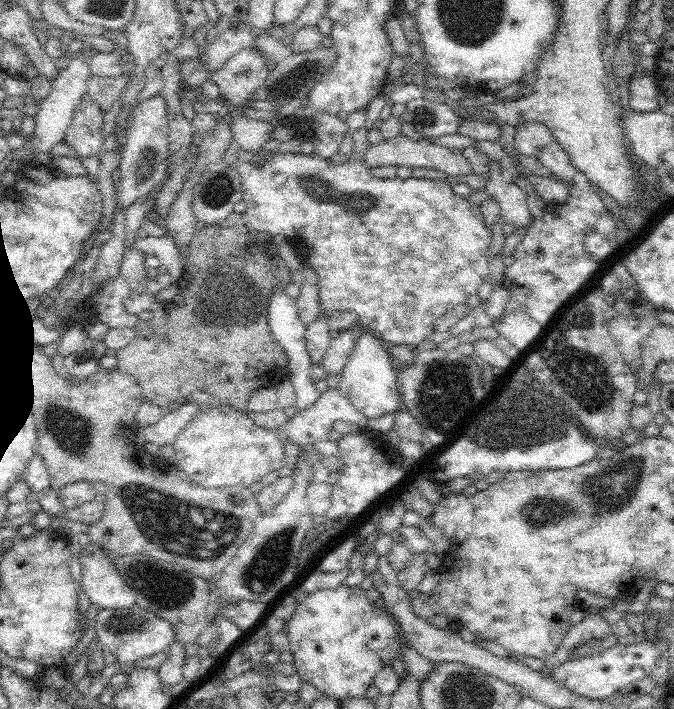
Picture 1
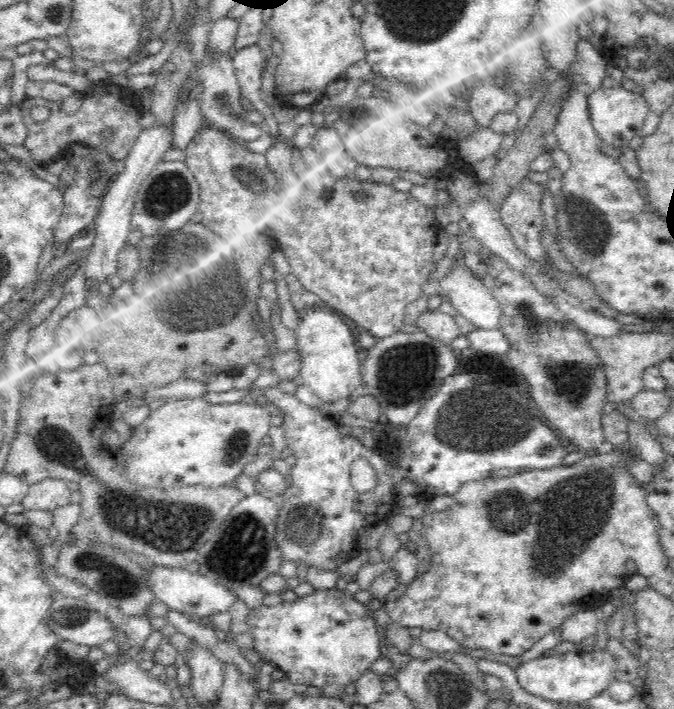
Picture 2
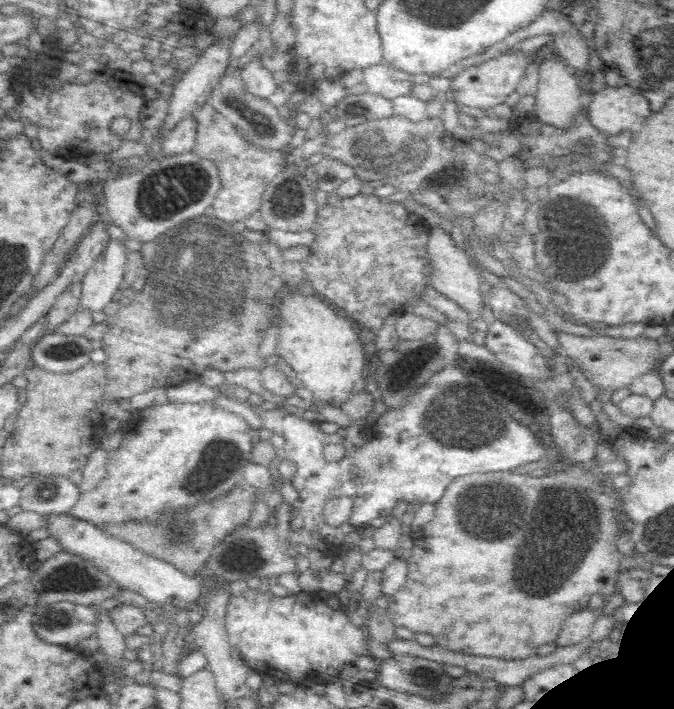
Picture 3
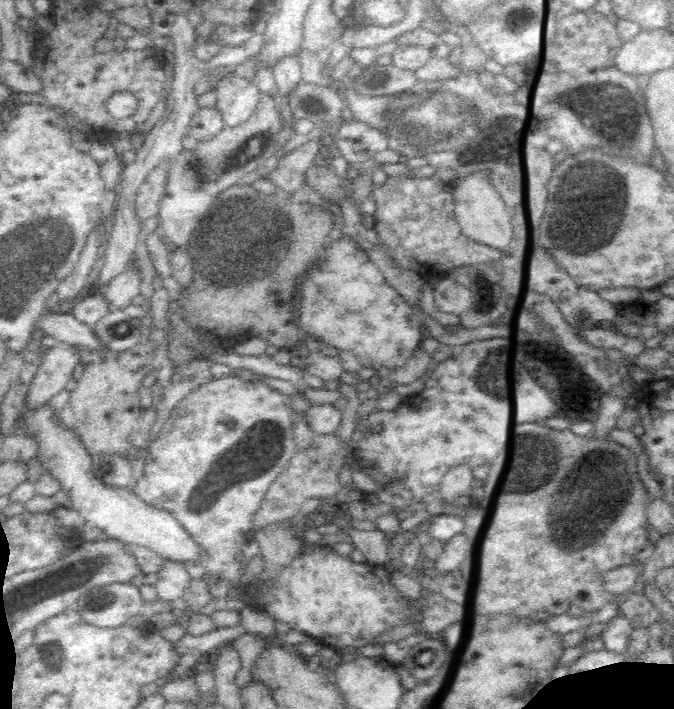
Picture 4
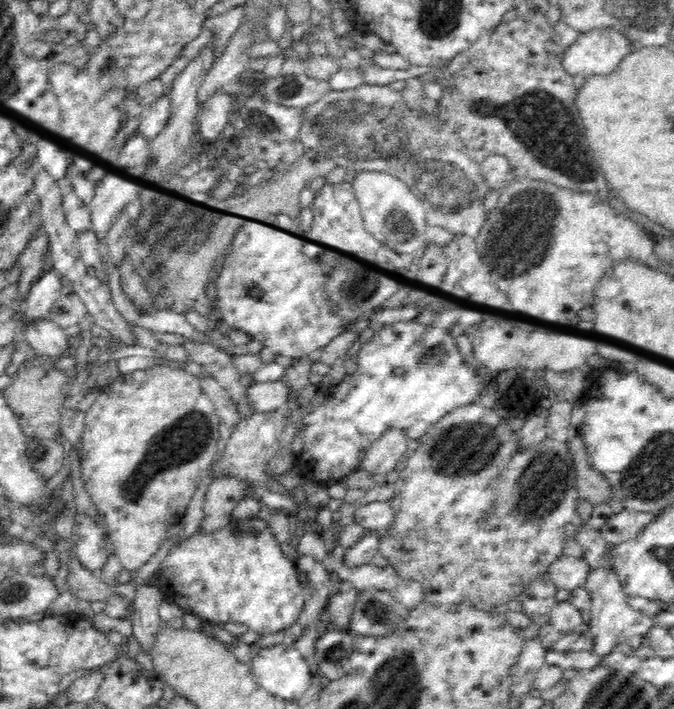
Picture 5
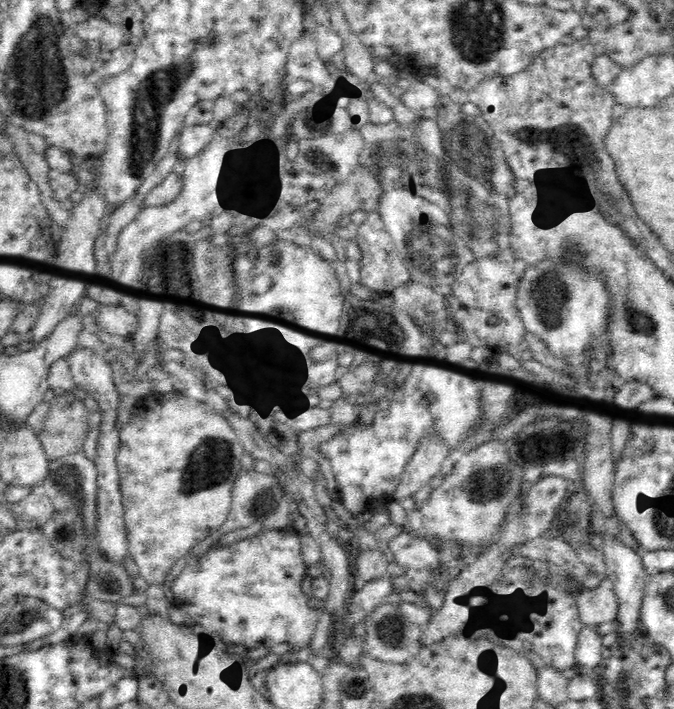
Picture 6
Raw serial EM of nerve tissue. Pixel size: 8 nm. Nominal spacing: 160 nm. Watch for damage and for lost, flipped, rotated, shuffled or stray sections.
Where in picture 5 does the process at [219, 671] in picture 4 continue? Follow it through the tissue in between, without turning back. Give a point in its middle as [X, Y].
[145, 619]

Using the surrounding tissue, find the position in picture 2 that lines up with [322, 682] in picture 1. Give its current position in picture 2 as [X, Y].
[309, 691]

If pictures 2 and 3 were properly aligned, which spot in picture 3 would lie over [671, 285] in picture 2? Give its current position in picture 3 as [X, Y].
[664, 289]

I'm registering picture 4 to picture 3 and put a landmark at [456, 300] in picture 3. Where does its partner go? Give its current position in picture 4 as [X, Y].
[504, 266]

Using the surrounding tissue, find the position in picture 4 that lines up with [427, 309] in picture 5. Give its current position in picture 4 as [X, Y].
[503, 326]

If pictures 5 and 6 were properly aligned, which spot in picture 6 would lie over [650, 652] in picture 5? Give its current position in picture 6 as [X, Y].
[669, 696]

